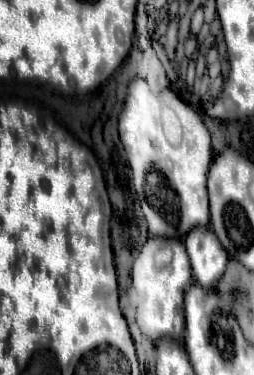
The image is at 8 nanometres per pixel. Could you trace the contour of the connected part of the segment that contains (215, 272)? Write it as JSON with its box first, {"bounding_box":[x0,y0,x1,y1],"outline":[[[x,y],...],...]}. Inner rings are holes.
{"bounding_box":[185,226,229,288],"outline":[[[209,226],[193,228],[185,236],[185,246],[195,282],[199,282],[203,288],[215,288],[229,262],[229,256],[223,252],[223,246],[219,244],[215,232],[211,232]]]}

